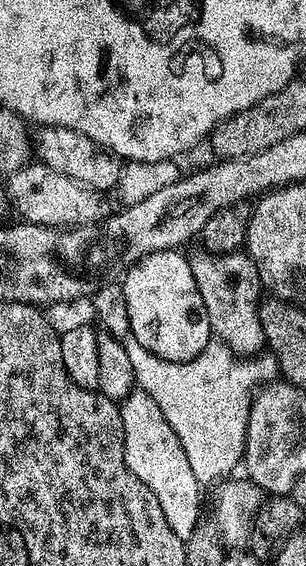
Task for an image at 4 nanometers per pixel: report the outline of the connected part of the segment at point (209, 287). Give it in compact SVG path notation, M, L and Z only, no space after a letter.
M201 251L202 253L191 254L188 257L188 266L194 275L194 283L198 287L198 295L202 295L202 303L206 307L208 321L212 325L212 332L219 340L236 355L244 359L252 359L257 356L260 348L264 349L266 340L264 338L264 327L260 321L260 281L262 285L262 274L257 268L255 261L244 251L213 252Z

